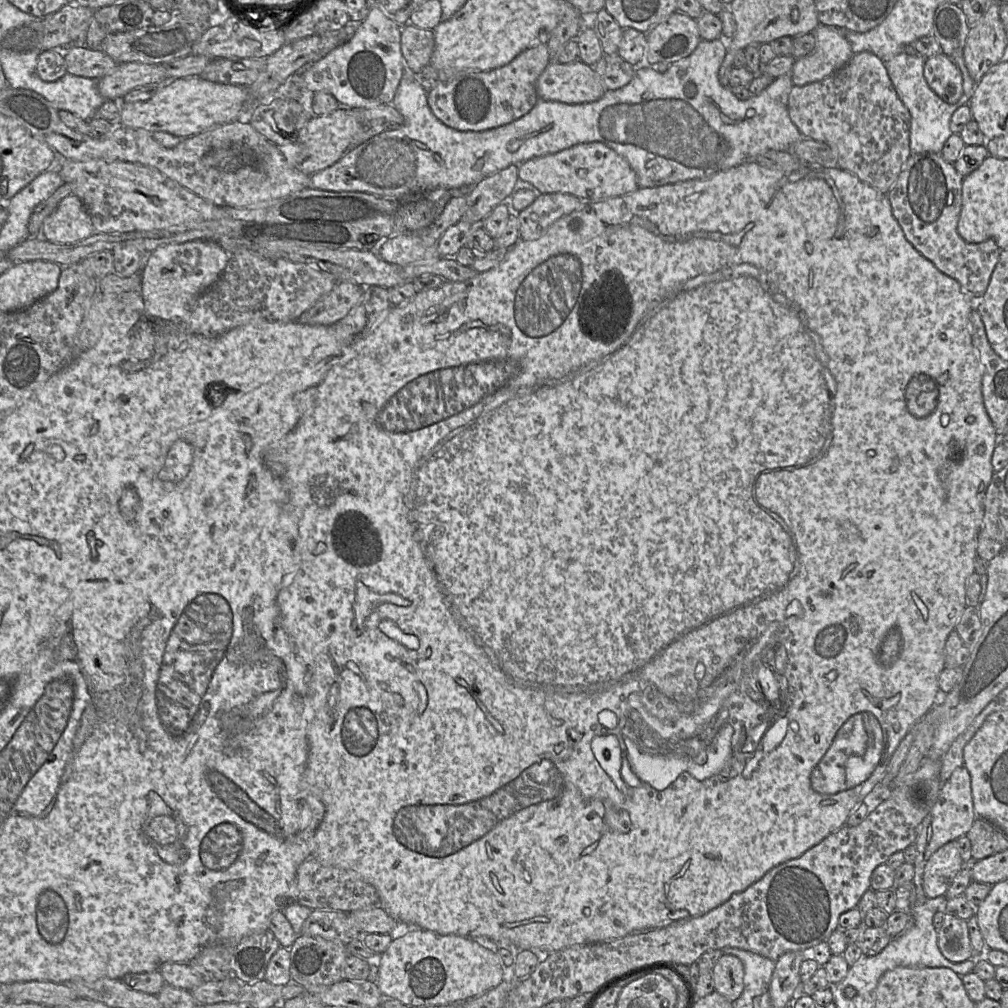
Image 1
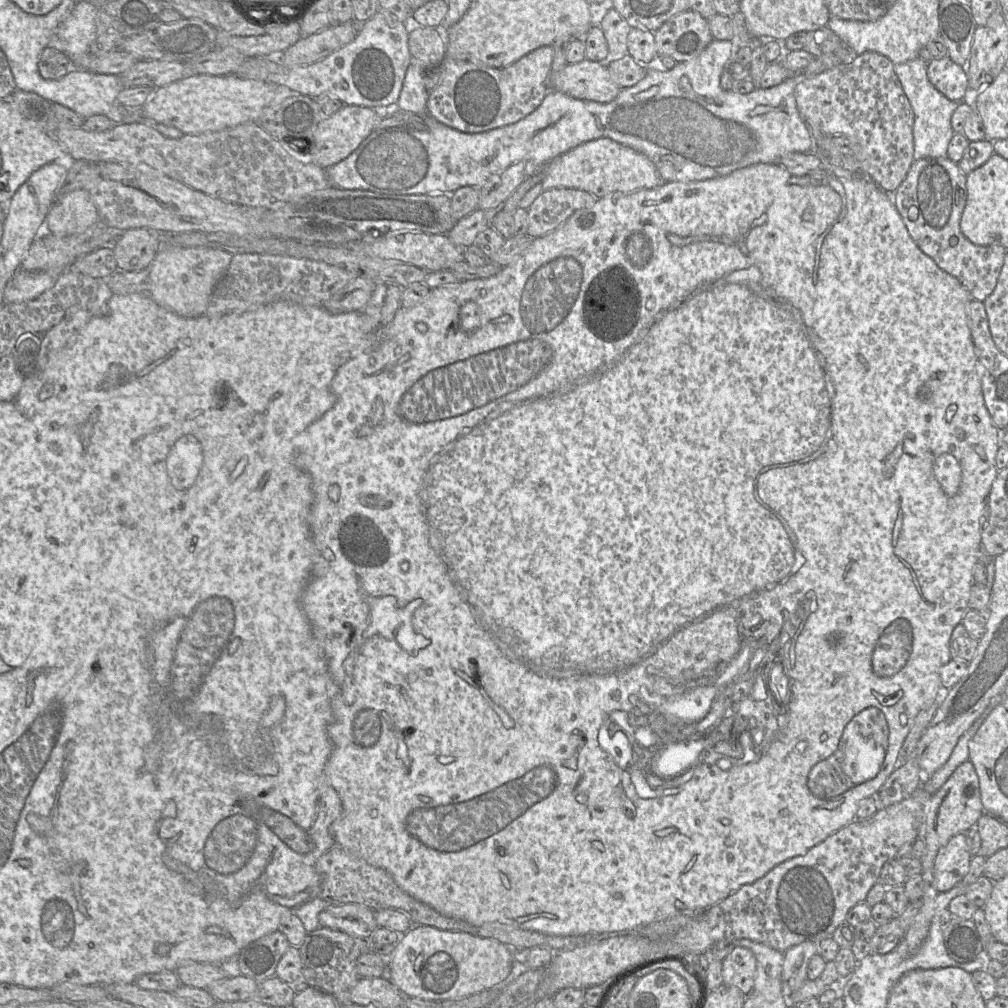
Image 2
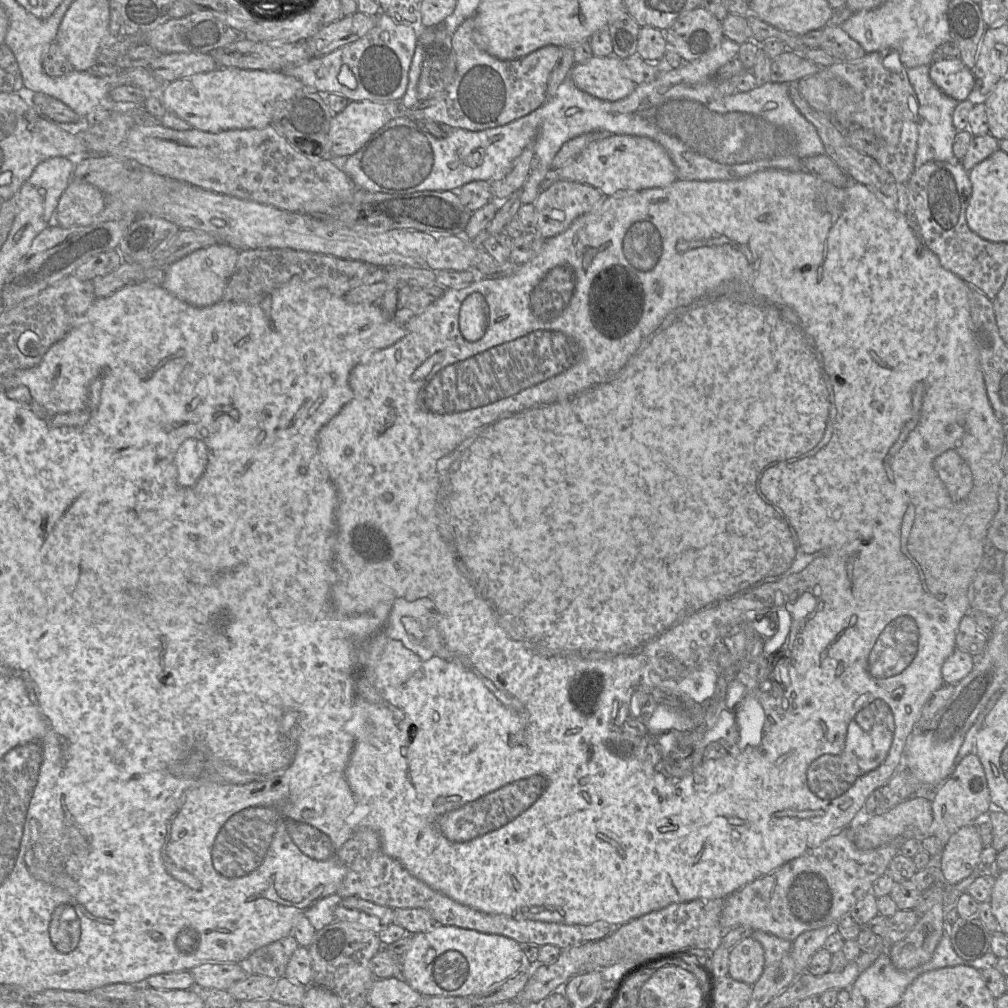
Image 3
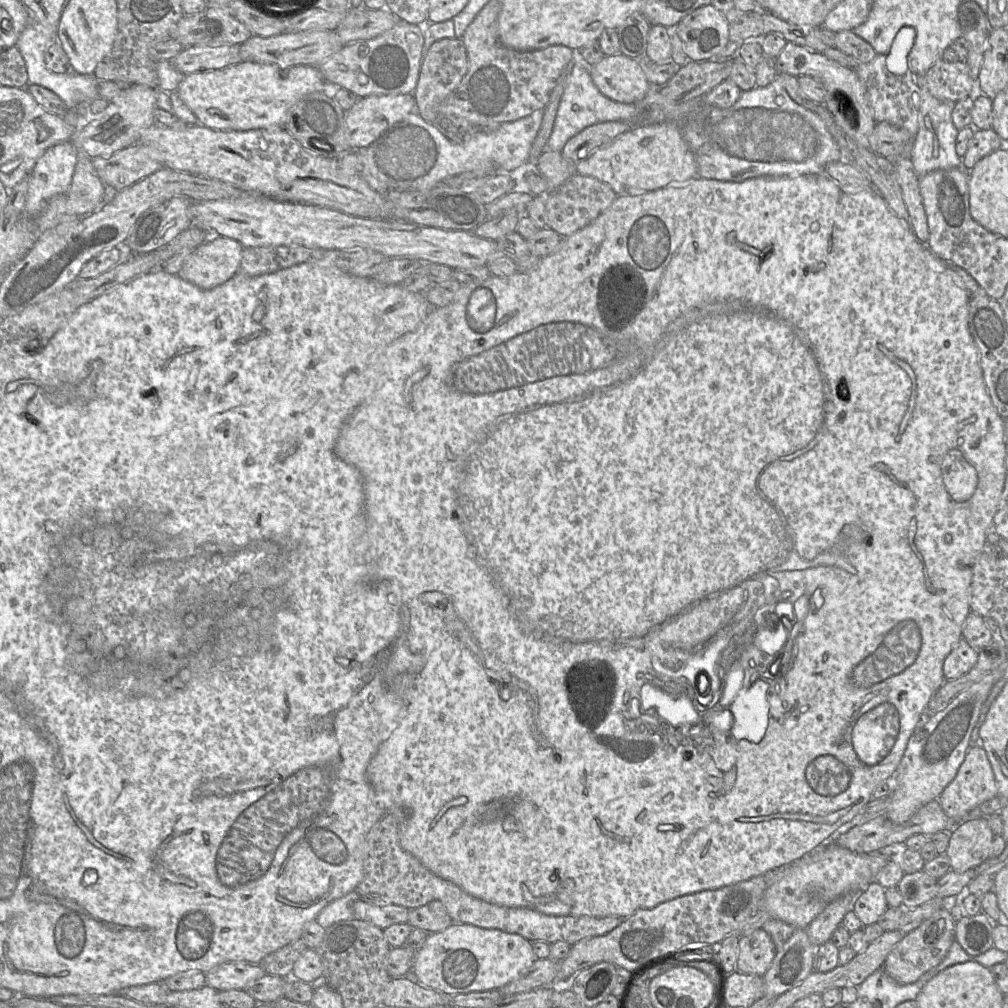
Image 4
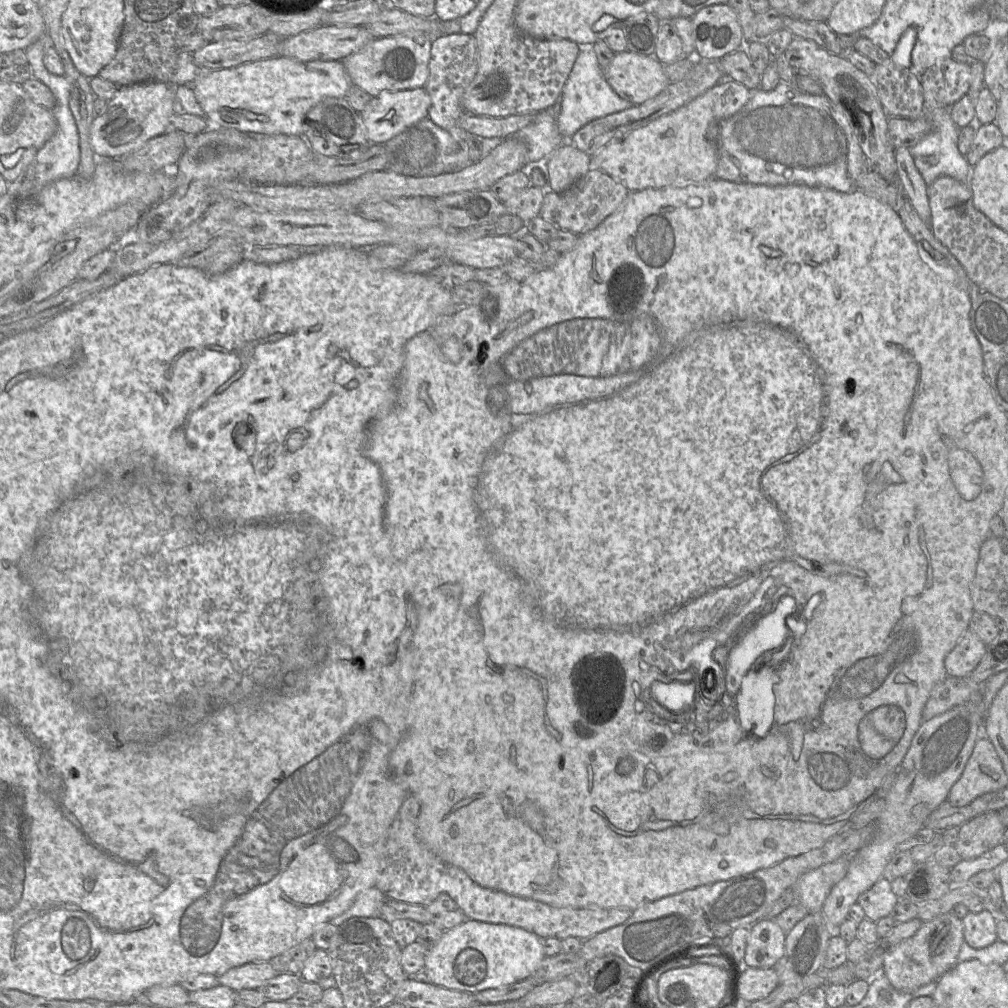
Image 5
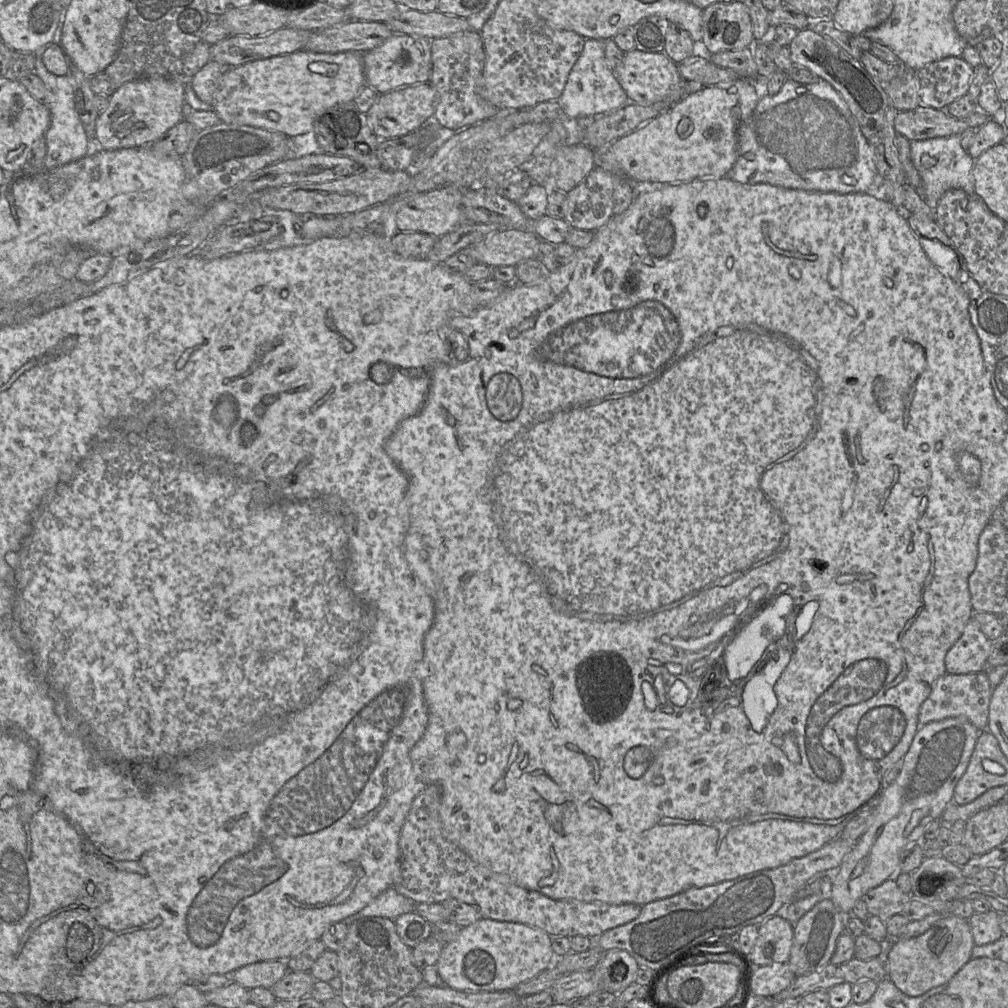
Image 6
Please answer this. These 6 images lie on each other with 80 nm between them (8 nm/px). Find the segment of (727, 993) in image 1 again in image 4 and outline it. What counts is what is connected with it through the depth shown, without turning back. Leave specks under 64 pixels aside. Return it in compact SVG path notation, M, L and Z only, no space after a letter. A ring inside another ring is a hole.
M763 928L746 933L739 939L737 971L763 976L771 966L776 952L771 936Z

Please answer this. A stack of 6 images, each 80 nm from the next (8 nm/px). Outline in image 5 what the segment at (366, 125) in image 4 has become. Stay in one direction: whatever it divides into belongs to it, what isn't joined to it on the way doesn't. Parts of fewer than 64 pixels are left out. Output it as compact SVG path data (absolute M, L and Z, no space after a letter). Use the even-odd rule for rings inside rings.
M424 87L411 90L384 91L372 96L365 108L360 111L368 139L372 144L384 144L409 126L428 117L430 104L431 98Z

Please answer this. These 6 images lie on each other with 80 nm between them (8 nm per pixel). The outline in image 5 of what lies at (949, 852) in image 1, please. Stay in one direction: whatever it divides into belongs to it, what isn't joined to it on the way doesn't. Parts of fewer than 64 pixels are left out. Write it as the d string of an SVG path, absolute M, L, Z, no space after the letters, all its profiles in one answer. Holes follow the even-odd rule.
M990 811L962 824L953 846L963 860L976 859L1004 843L1005 830L999 811Z

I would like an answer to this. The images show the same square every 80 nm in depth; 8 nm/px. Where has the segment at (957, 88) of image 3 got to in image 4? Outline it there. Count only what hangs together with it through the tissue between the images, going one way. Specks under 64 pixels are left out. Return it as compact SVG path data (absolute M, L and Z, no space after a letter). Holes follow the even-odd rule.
M941 59L921 76L921 87L926 87L929 93L942 101L955 101L966 99L975 89L975 80L971 76L966 62L950 62Z

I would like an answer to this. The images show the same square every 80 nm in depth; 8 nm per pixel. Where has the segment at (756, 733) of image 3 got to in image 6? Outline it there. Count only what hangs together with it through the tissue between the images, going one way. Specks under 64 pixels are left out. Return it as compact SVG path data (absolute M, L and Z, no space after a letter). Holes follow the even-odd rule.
M779 646L778 658L766 663L764 655L755 664L740 688L742 708L752 728L762 731L777 706L774 686L789 663L789 651Z

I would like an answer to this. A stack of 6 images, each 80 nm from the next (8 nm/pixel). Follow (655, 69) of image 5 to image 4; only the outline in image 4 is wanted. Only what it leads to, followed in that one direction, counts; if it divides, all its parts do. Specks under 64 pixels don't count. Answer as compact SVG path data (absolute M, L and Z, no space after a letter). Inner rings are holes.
M622 53L605 56L590 67L590 74L604 96L620 103L641 100L651 87L643 70L643 60Z

